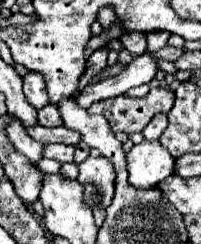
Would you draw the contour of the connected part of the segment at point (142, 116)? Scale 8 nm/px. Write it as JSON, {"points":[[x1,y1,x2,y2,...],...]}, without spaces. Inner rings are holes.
{"points":[[163,87,151,89,141,99,115,97,111,101,99,101,87,109,91,115,103,115,109,121,111,131,125,131,127,135,141,131,157,113,169,113,175,103,175,93]]}

